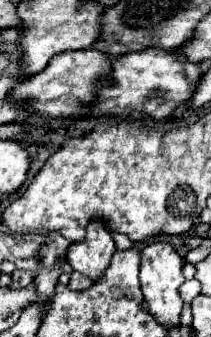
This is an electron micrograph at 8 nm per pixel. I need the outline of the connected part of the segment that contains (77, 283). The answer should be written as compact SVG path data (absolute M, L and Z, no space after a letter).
M72 272L70 282L68 282L68 288L72 288L72 290L84 290L84 288L88 288L88 286L92 286L92 284L94 284L94 280L88 278L86 274Z

